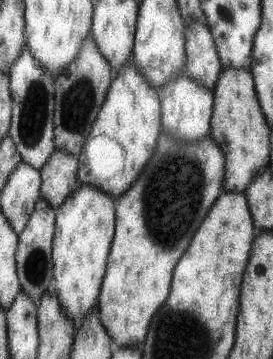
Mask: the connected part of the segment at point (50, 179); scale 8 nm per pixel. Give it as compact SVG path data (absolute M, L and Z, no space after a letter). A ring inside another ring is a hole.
M53 149L38 171L40 196L53 208L60 205L76 186L77 161L64 150Z

